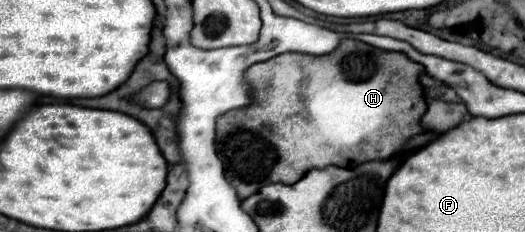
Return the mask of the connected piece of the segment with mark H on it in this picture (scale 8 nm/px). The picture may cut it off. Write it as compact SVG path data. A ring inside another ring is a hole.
M352 38L340 40L338 48L324 56L281 54L268 62L250 66L244 72L244 82L252 86L252 102L244 108L226 112L216 120L216 152L224 164L226 180L236 188L238 198L244 200L256 194L264 184L292 184L310 168L388 160L400 152L412 136L422 132L420 118L426 112L424 92L418 82L422 70L420 64L400 52L384 52ZM282 126L287 126L283 133L280 132Z

